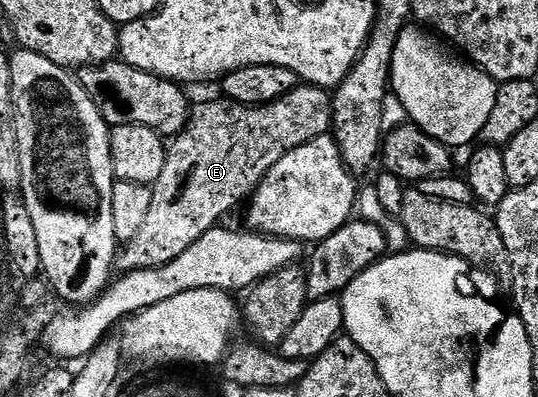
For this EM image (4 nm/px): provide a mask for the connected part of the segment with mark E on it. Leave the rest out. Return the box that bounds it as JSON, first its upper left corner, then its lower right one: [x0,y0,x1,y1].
[116,84,333,273]

